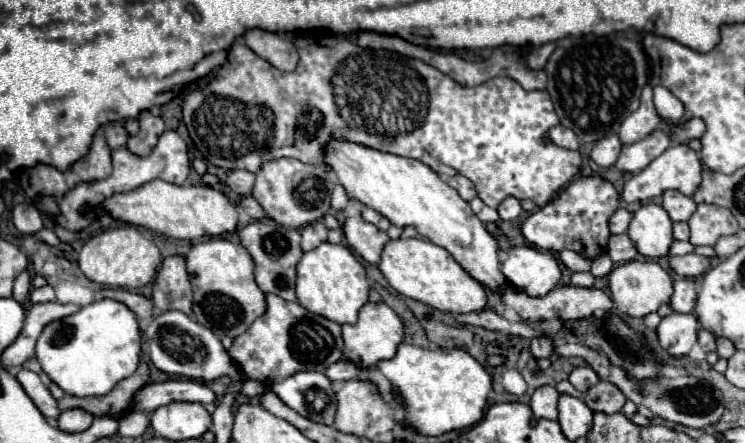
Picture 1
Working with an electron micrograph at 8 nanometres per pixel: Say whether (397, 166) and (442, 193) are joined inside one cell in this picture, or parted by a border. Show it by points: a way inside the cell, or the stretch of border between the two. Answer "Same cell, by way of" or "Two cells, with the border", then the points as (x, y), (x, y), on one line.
Same cell, by way of (398, 165), (420, 187)

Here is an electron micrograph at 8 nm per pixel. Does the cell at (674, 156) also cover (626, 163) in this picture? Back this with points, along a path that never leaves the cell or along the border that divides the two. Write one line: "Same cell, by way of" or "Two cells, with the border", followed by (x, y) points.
Two cells, with the border (629, 176), (640, 173), (653, 159), (662, 155), (673, 143)

